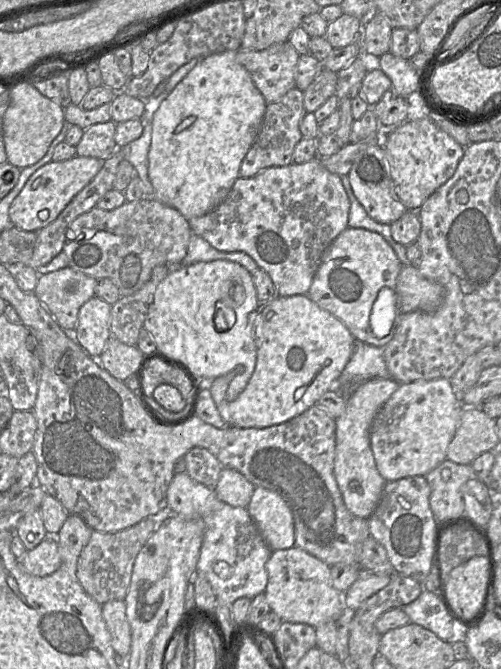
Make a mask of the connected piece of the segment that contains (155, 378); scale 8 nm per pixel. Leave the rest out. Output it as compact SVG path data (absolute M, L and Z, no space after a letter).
M152 360L143 374L143 387L146 395L154 398L153 392L160 384L169 384L176 387L185 402L181 411L175 413L174 416L167 416L167 418L177 418L186 414L190 405L192 386L185 373L160 360Z

